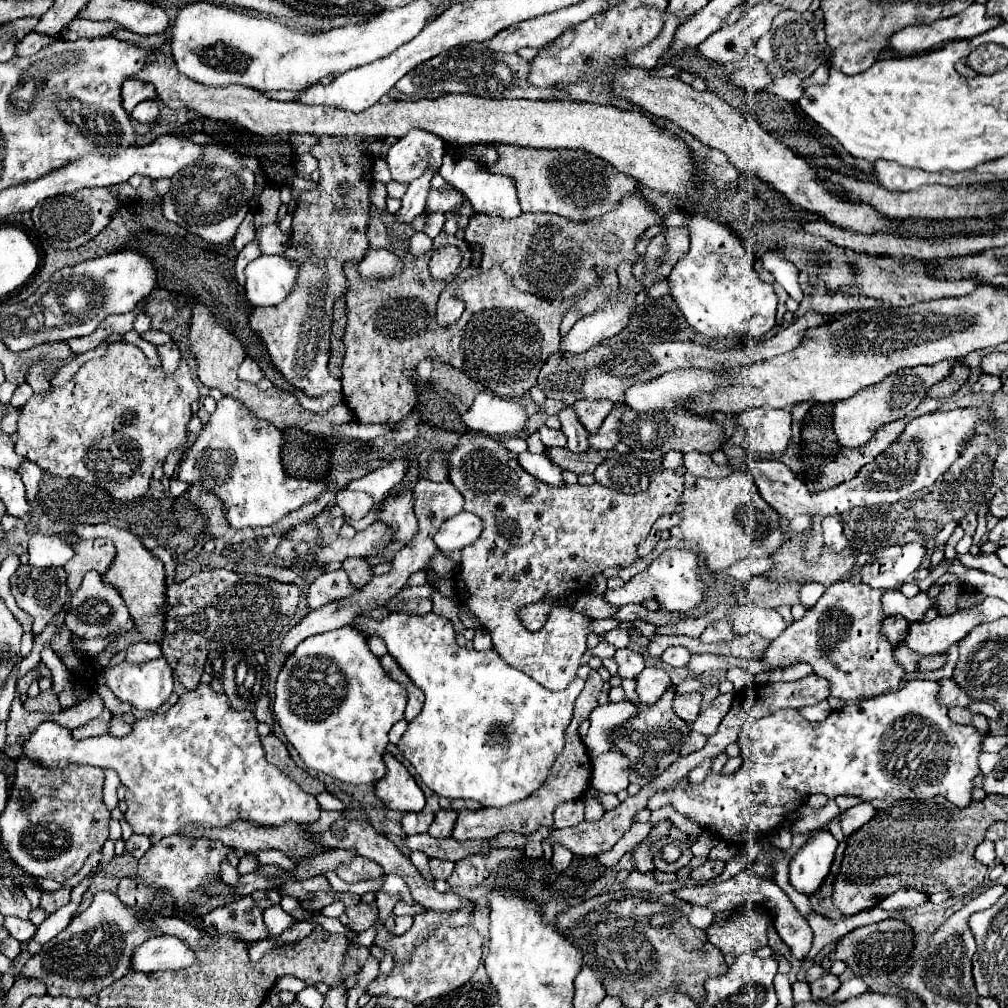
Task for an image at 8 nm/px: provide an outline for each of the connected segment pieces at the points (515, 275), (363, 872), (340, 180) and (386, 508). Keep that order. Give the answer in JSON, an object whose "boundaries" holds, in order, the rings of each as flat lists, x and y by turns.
{"boundaries":[[[635,190,599,220,573,222,557,214,521,214,519,218,503,220,475,214,467,226,467,240,483,248,485,270,497,264,519,290,537,294,547,302,567,302,571,296,579,296,579,292,595,284,601,270,617,268,623,260,635,264,639,258,635,250,639,236,647,228,663,222,665,214,659,214,655,206]],[[355,856,351,862,347,864,339,864,337,868,337,874,343,882,347,884,353,884,353,882,359,882,359,880,369,880,369,878,377,878,381,876,381,868,369,860,369,858,361,858,361,856]],[[323,136,319,142,311,148,311,156,317,158,319,162,319,172,321,180,315,190,307,190,299,196,297,208,293,214,293,232,291,232,291,246,305,246,311,252,311,258,301,262,293,260,295,266,299,268,295,288,289,292,289,296,277,304,277,306,267,306,267,308,255,308,249,320,251,330,255,330,265,346,267,352,271,354,273,364,277,370,285,376,287,382,291,382,295,388,305,392,309,398,321,398,323,394,341,394,341,380,333,378,327,362,329,362,329,352,331,352,331,316,333,316,333,302,337,296,343,296,347,286,345,286,345,276,343,276,343,264,347,260,359,260,363,258,367,250,367,238,365,238,365,228,369,220,369,188,373,184,371,168,373,168,373,158,369,148,365,148,365,142,375,142,379,138,345,138,345,136]],[[401,492,399,496,389,496,379,512,379,520,393,528,395,542,407,544,415,538,417,518,413,514,413,492]]]}

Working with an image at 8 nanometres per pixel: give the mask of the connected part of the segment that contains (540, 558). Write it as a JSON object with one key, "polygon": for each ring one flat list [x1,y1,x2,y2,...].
{"polygon":[[481,432,463,434,457,448,449,454,447,460,449,480,463,494,465,510,477,514,483,520,483,532,479,540,461,550,463,556,459,564,459,576,455,576,457,600,483,622,493,638,493,648,507,664,523,670,527,676,531,676,549,690,567,688,577,674,581,656,587,650,585,640,589,636,589,618,565,606,559,606,549,614,547,624,539,632,529,632,519,622,517,610,525,604,533,604,539,600,559,602,565,598,565,594,585,588,589,580,601,574,605,568,633,564,637,560,635,550,639,542,647,538,655,520,663,514,675,512,681,504,679,500,683,492,683,476,671,470,665,470,663,474,653,474,649,488,633,496,609,490,597,482,591,486,563,484,563,488,555,488,527,474,519,466,517,454,509,452,497,440]]}

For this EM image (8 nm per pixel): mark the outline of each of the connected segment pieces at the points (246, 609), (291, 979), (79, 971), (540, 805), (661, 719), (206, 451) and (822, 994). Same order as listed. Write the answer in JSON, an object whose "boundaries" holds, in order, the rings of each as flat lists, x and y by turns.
{"boundaries":[[[156,547,152,550,155,558,161,560,166,568,167,585,167,618,165,618,165,640,161,642,163,656,173,668,173,672,179,676,181,684,187,690,197,688,203,668,205,668,205,658,211,650,219,648,229,648,233,652,237,650,261,650,269,652,271,644,281,636,281,632,289,626,293,620,293,614,299,604,299,586,295,584,281,584,271,578,263,576,247,576,247,574,233,574,229,570,209,570,209,572,197,572,189,576,183,582,175,582,176,562,171,553,163,547]],[[283,976,281,980,277,980,277,984,273,987,275,992,282,991,291,991,293,993,299,993,305,988,305,982,295,978,295,976]],[[97,892,91,906,81,914,73,916,69,926,61,930,53,940,43,944,41,952,27,960,21,970,23,978,37,978,45,982,47,994,51,996,79,996,89,998,121,976,129,972,131,954,137,946,141,946,151,936,177,936,189,946,205,946,209,942,209,934,185,924,181,918,175,916,155,916,155,920,143,920,139,914,125,904,111,892]],[[591,670,587,682,585,682,585,688,581,690,579,698,575,700,575,710,573,710,573,720,571,724,567,726,565,730,565,752,561,752,551,770,549,770,549,776,547,780,541,784,539,790,535,790,533,794,529,794,527,798,519,800,519,802,513,802,505,808,481,808,481,810,461,810,459,816,457,816,457,824,451,832,451,838,453,840,479,840,479,838,493,838,497,836,499,832,507,832,507,830,513,830,513,832,519,832,523,836,529,836,533,830,537,830,539,826,553,826,553,810,557,804,561,802,569,802,569,800,577,800,581,798,581,794,587,790,589,786,589,776,591,776,591,760,589,760,589,754,577,734,577,728,583,720,589,718,591,710,597,706,597,694,601,692,601,686,603,686,603,680,601,676,597,674,597,670]],[[671,684,665,694,651,706,639,704,639,712,627,720,627,724,621,724,611,732,613,748,625,754,631,760,631,780,639,782,641,786,649,784,655,776,659,776,669,764,673,764,679,758,679,748,687,734,691,732,691,724,683,722,671,708,675,696,675,684]],[[223,396,195,444,179,464,179,478,187,484,203,484,205,490,213,490,223,500,227,520,233,528,271,526,285,514,315,500,321,492,331,488,325,481,291,478,281,462,281,442,281,430,269,422,259,422,243,402]],[[825,972,819,980,811,982,811,994,813,994,813,1000,825,1000,825,998,829,998,831,994,837,992,839,986,841,986,839,976,835,976,835,974,831,974,831,972]]]}

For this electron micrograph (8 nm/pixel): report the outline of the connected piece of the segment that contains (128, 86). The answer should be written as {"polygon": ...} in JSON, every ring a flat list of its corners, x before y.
{"polygon":[[125,80,123,82,123,88,121,88,121,104,123,104,123,110,131,112,139,102,143,100,153,100,157,98,155,94,155,88,147,82,141,82,141,80]]}

